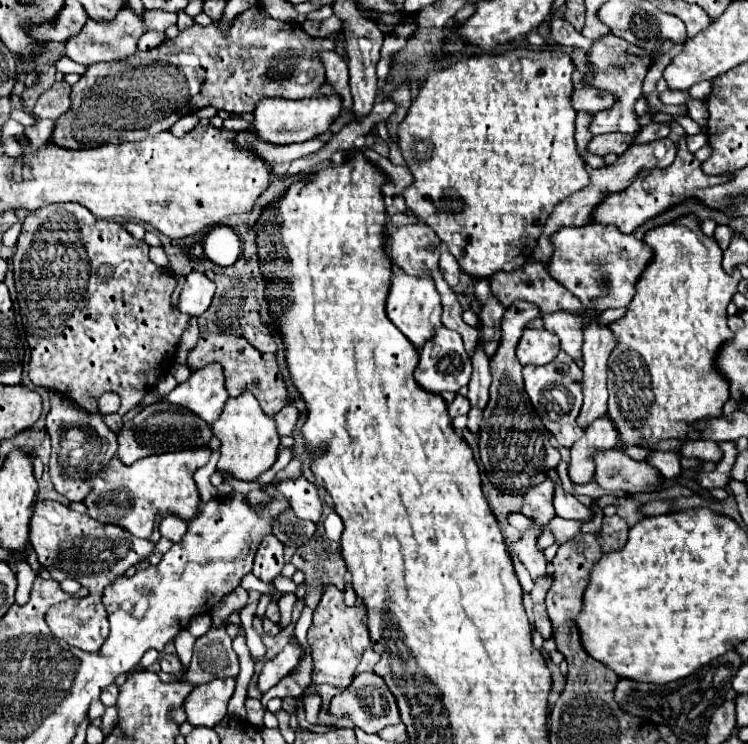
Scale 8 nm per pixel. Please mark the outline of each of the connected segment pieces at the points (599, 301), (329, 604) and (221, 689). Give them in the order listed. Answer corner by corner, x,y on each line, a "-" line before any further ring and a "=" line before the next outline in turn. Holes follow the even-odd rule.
592,223
588,227
564,227
556,235
552,235
552,243
554,243
554,255
548,265
552,279
556,279
572,295
576,295
586,305
586,309
592,305
596,309
626,307
636,293
636,283
642,271
648,267
654,255
652,249
642,239
636,239
634,235
624,235
616,225
604,225
604,223
-
604,275
608,275
608,283
602,279
=
330,585
324,589
324,595
314,611
314,621
308,631
308,643
314,657
314,685
330,683
334,687
346,689
354,679
354,669
360,663
360,657
366,647
370,647
368,627
364,625
364,607
358,601
356,607
346,607
342,593
=
234,677
214,679
212,683
204,683
204,687
194,687
194,691
184,701
188,721
194,727
216,727
226,715
226,707
234,693
234,687

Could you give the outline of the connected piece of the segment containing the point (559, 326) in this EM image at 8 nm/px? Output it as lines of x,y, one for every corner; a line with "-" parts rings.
564,313
544,315
544,329
558,335
562,351
566,351
572,359
582,357
584,331
582,331
582,317
580,315
564,315

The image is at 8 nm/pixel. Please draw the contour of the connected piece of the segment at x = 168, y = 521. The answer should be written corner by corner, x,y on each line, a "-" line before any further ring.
166,515
166,519
160,523
160,535
172,543
180,543
184,533
186,533
186,523
182,519

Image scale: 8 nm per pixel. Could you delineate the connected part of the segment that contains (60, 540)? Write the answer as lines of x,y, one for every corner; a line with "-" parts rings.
38,501
32,515
32,535
30,543
38,555
42,567
46,567
52,579
62,581
66,577
76,579
92,595
102,595
102,591
132,565
146,559
154,543
148,539
138,539
128,535
116,525
104,525
86,513
76,513
58,501

